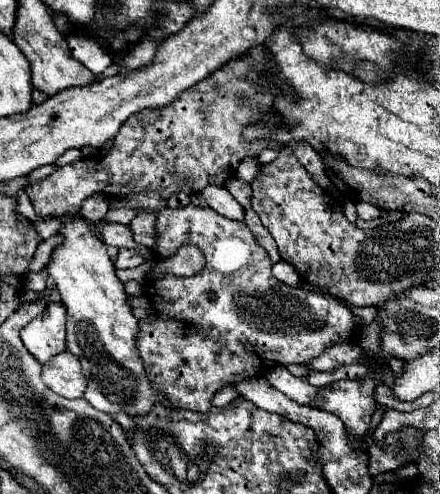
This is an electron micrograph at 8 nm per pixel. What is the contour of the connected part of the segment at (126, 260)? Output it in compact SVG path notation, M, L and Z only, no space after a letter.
M120 249L118 253L118 269L130 269L130 267L138 267L142 265L146 259L142 253L134 251L134 249Z

